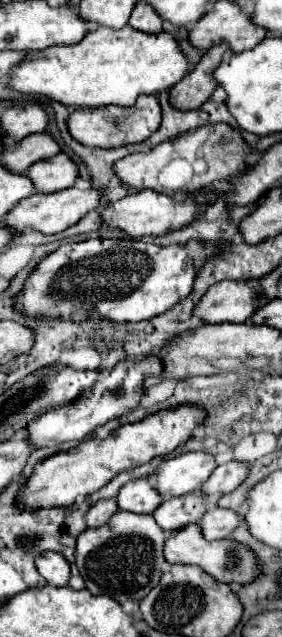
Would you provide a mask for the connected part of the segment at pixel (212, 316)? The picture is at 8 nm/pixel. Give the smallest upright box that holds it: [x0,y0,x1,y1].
[195,280,261,324]

